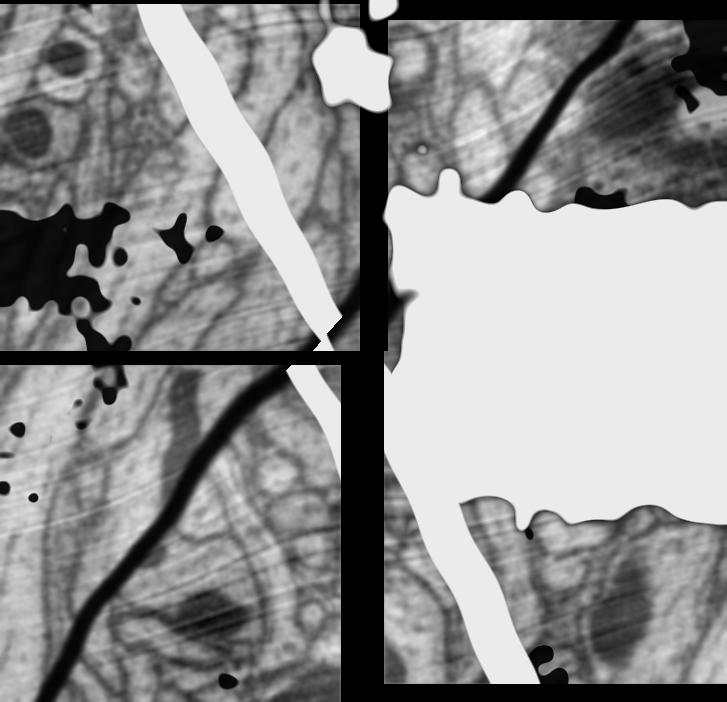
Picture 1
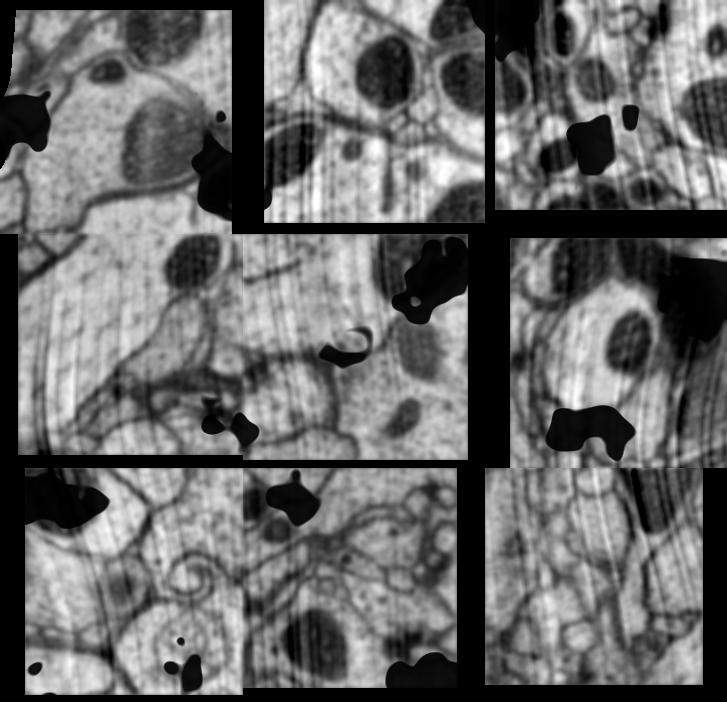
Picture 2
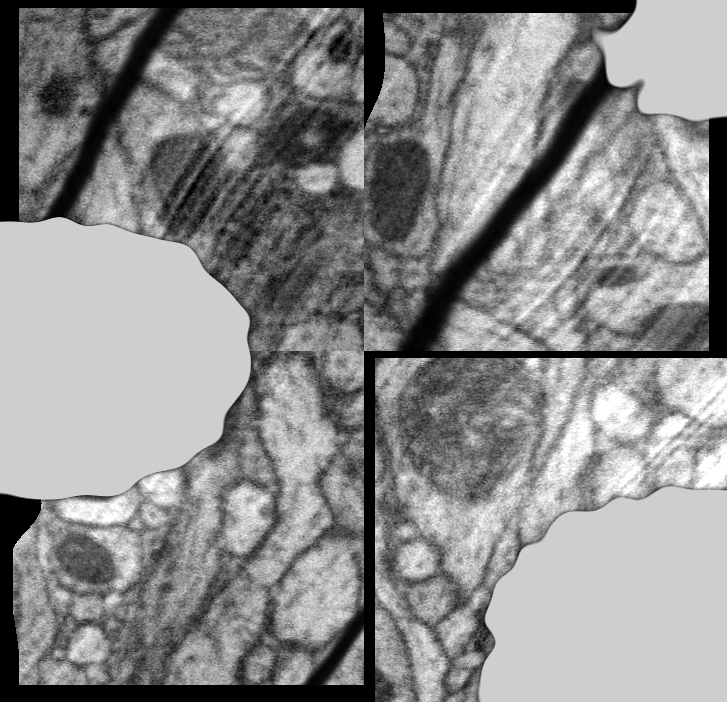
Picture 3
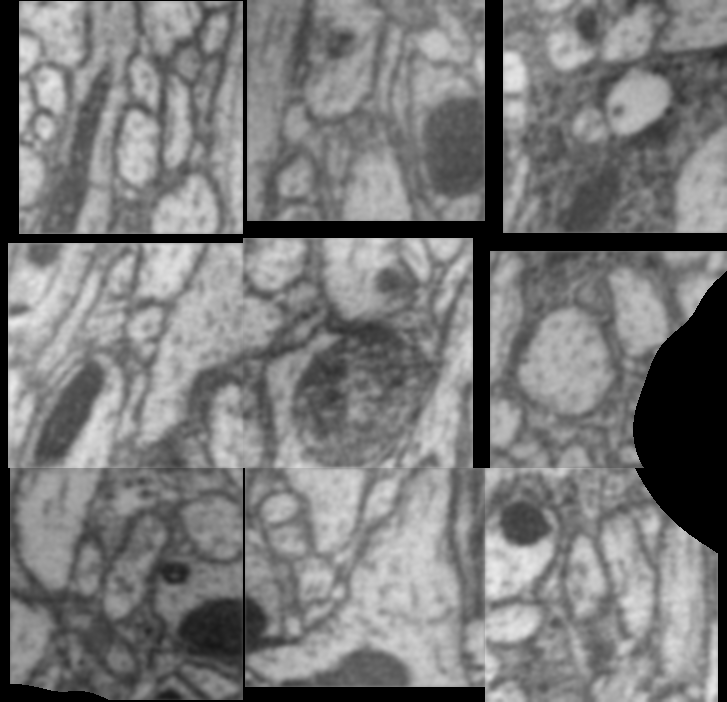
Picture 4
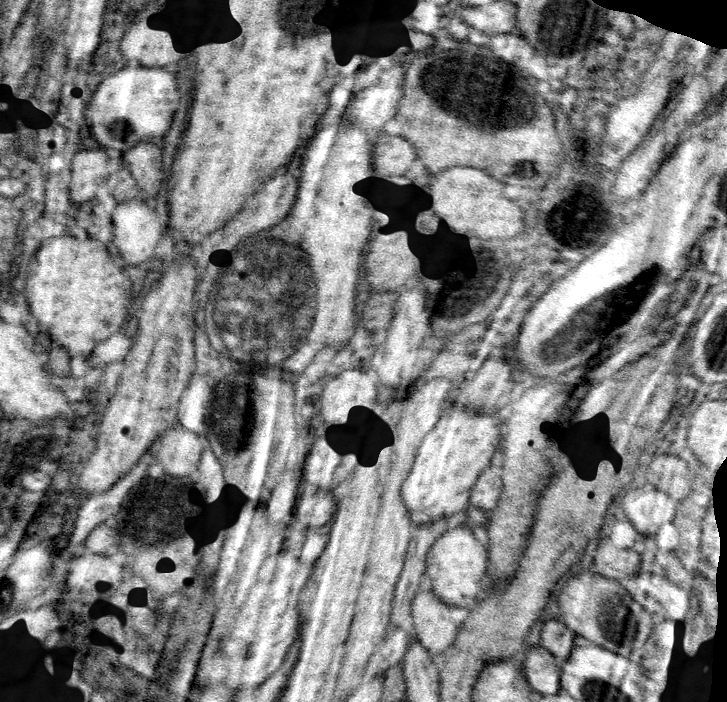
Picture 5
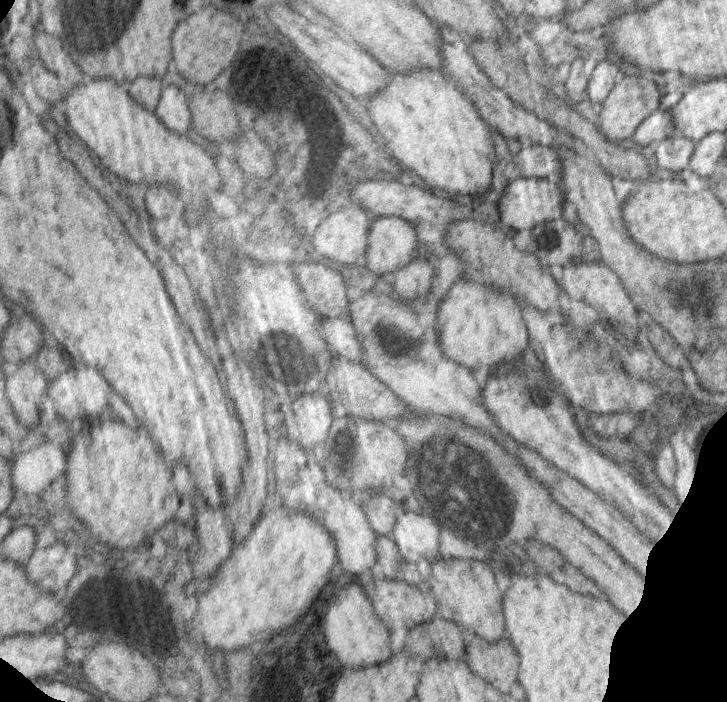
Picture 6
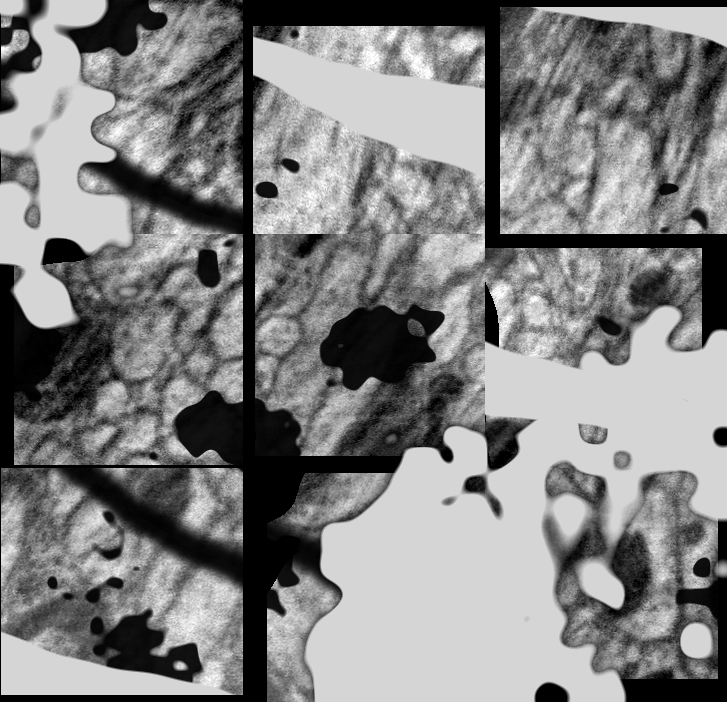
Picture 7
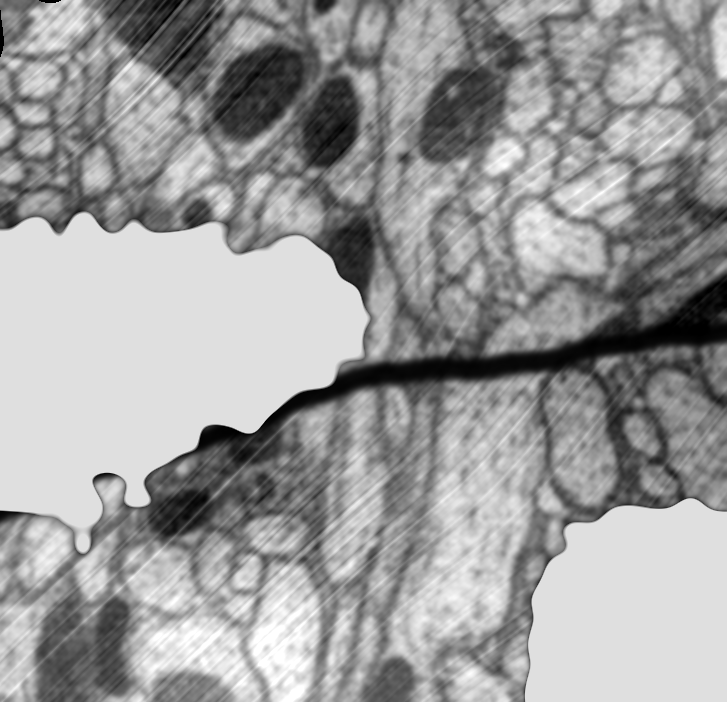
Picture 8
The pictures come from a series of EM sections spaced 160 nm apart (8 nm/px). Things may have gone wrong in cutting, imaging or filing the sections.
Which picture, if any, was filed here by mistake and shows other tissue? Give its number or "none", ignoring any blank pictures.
2

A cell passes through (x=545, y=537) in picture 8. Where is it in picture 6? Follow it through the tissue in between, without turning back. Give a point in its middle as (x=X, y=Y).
(x=82, y=391)

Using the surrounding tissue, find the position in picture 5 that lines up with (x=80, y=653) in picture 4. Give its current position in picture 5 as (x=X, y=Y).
(x=646, y=125)

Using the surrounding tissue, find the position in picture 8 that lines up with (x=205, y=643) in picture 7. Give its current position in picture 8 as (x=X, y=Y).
(x=385, y=409)

